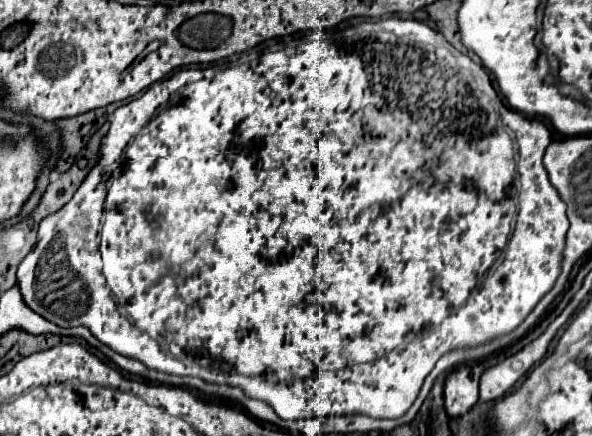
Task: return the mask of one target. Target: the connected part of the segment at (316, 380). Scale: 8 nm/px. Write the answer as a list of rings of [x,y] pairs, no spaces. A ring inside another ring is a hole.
[[[383,18],[383,20],[377,20],[377,22],[361,22],[361,24],[351,26],[347,30],[309,32],[309,38],[301,38],[297,42],[291,42],[289,46],[281,46],[277,52],[263,50],[255,60],[245,62],[245,64],[237,64],[237,66],[229,66],[229,68],[207,68],[204,70],[182,68],[175,75],[171,76],[169,80],[155,82],[139,98],[133,98],[131,102],[119,106],[113,112],[111,128],[109,128],[107,136],[103,138],[99,164],[83,180],[83,184],[75,192],[75,196],[69,200],[69,204],[65,204],[59,212],[47,216],[41,222],[39,232],[37,232],[35,248],[19,264],[17,286],[21,288],[21,296],[23,296],[25,304],[33,312],[43,316],[45,320],[49,320],[49,322],[53,322],[57,326],[63,326],[63,328],[85,326],[103,344],[111,346],[119,354],[125,354],[125,356],[131,356],[131,358],[137,358],[141,362],[145,362],[147,368],[169,372],[169,374],[177,374],[177,376],[199,376],[205,382],[213,382],[213,384],[241,386],[247,396],[257,398],[257,400],[265,400],[269,406],[273,406],[277,416],[281,416],[283,420],[327,418],[327,416],[343,416],[343,414],[367,414],[371,418],[399,418],[399,416],[403,416],[409,410],[409,406],[413,404],[413,400],[417,398],[417,394],[421,390],[421,384],[423,384],[425,376],[433,370],[435,362],[445,352],[461,348],[461,346],[485,344],[485,342],[489,342],[489,340],[493,340],[497,336],[509,334],[513,328],[517,328],[525,320],[525,316],[535,308],[535,304],[541,300],[541,296],[545,296],[545,292],[549,292],[553,288],[553,284],[555,284],[555,280],[557,280],[557,276],[561,272],[565,234],[569,230],[569,220],[567,220],[567,214],[565,214],[567,206],[561,200],[561,196],[557,194],[557,190],[551,188],[547,172],[545,172],[543,162],[541,162],[543,154],[545,154],[545,150],[547,150],[547,146],[551,142],[551,132],[545,128],[543,122],[539,122],[535,118],[527,118],[523,114],[511,110],[511,108],[505,108],[502,101],[498,99],[501,98],[493,88],[486,70],[481,65],[475,63],[469,56],[461,54],[459,50],[455,50],[443,38],[443,34],[435,32],[427,24],[417,22],[417,20],[401,20],[401,18]]]

